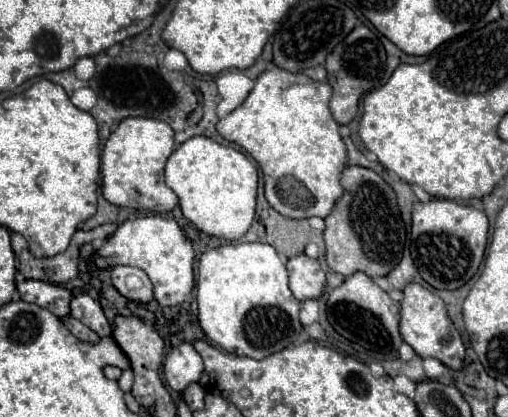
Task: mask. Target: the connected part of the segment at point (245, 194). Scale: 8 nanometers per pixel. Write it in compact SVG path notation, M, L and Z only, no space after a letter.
M193 136L183 142L167 160L167 186L177 194L181 212L201 232L225 240L239 240L255 216L257 168L249 158L231 146L221 146L207 136Z

